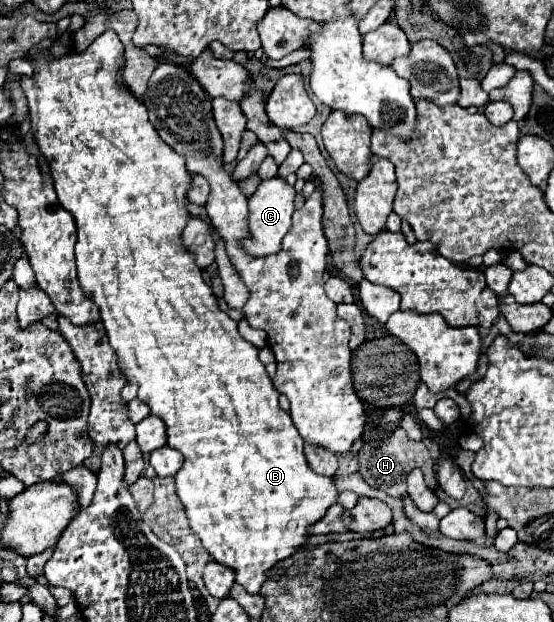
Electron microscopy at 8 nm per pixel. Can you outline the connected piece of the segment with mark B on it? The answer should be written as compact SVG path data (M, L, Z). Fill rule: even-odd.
M107 31L105 35L97 37L85 53L67 53L61 59L53 59L49 51L43 51L31 63L37 69L37 75L31 79L21 77L21 89L29 101L31 129L35 131L35 139L37 139L41 153L49 161L57 197L61 205L75 217L75 223L77 223L75 255L77 255L79 283L83 291L91 295L93 301L99 305L101 319L109 335L109 343L117 351L119 365L127 381L139 385L137 397L151 407L151 415L161 417L167 425L167 435L169 435L167 445L181 451L185 457L185 463L181 471L175 475L175 481L177 481L177 495L181 503L185 505L193 533L203 541L203 547L211 553L211 557L217 563L235 569L235 581L239 585L243 585L251 595L257 595L261 585L267 581L267 571L273 569L273 565L277 565L279 561L297 553L309 539L309 527L315 525L319 519L323 519L327 509L337 503L339 491L335 487L335 481L333 477L323 477L309 467L305 453L303 453L303 443L301 443L303 439L297 427L293 425L289 413L285 413L279 407L279 393L273 389L271 377L267 375L265 365L257 357L259 349L253 347L249 341L245 341L237 331L237 321L233 321L227 313L219 309L217 297L213 289L203 281L201 269L197 267L193 253L181 241L181 231L185 229L189 215L191 215L187 209L187 191L191 187L191 175L185 169L185 159L179 153L175 153L149 123L145 105L139 99L135 99L129 91L125 91L125 85L119 83L119 75L123 69L121 67L123 45L119 37L113 31Z

